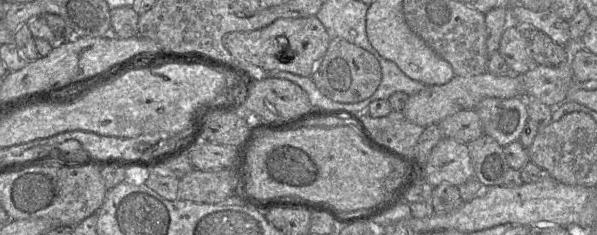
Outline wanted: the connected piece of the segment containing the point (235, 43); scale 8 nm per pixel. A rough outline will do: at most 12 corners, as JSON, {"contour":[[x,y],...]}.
{"contour":[[316,16],[230,32],[234,62],[311,77],[330,37]]}

